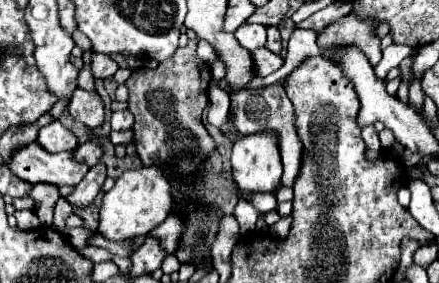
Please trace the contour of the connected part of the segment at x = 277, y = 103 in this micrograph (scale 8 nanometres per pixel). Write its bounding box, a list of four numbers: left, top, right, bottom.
[230,82,302,186]

